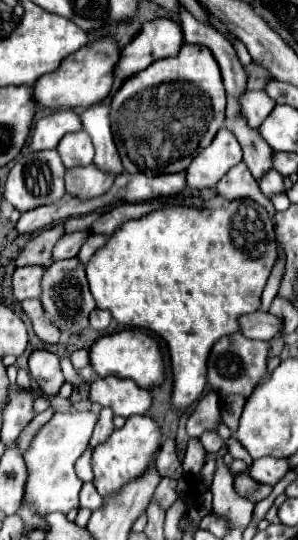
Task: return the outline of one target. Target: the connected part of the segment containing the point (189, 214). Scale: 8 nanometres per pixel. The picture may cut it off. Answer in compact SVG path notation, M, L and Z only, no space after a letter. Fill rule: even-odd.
M233 200L223 208L167 206L141 220L125 222L109 244L87 262L87 280L97 308L109 310L113 318L131 328L145 328L159 334L169 348L173 372L171 406L185 412L207 386L207 358L213 344L241 330L239 316L261 306L261 292L277 260L277 242L269 214L257 202Z

